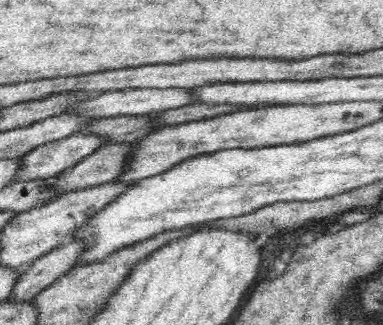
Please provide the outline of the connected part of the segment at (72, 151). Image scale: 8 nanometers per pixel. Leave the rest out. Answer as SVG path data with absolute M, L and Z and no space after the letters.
M78 133L70 136L36 147L20 157L22 167L18 167L16 181L52 178L74 167L78 161L92 155L96 149L109 145L107 139L96 134Z

